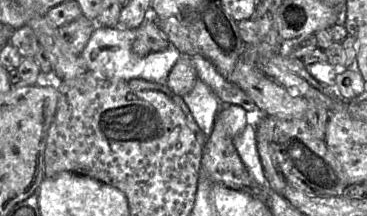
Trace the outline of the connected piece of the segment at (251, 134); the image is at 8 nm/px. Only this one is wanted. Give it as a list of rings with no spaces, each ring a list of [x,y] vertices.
[[[248,123],[244,130],[235,136],[233,143],[248,173],[261,187],[267,187],[267,179],[257,150],[256,126]]]

